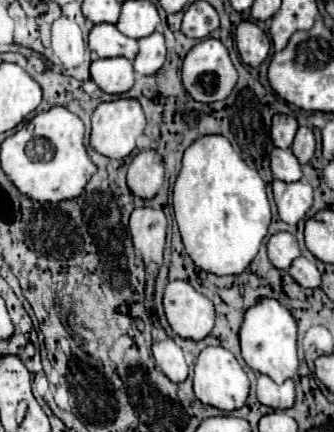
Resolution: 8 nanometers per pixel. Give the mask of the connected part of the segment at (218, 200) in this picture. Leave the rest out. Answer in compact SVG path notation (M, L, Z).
M212 134L202 136L196 140L190 148L184 152L182 170L174 182L174 218L178 222L184 248L192 262L202 268L204 272L216 274L216 276L230 276L244 272L252 260L256 258L264 236L268 234L270 226L270 202L266 198L266 186L260 178L260 174L246 166L246 162L234 152L234 148L228 144L224 136Z

